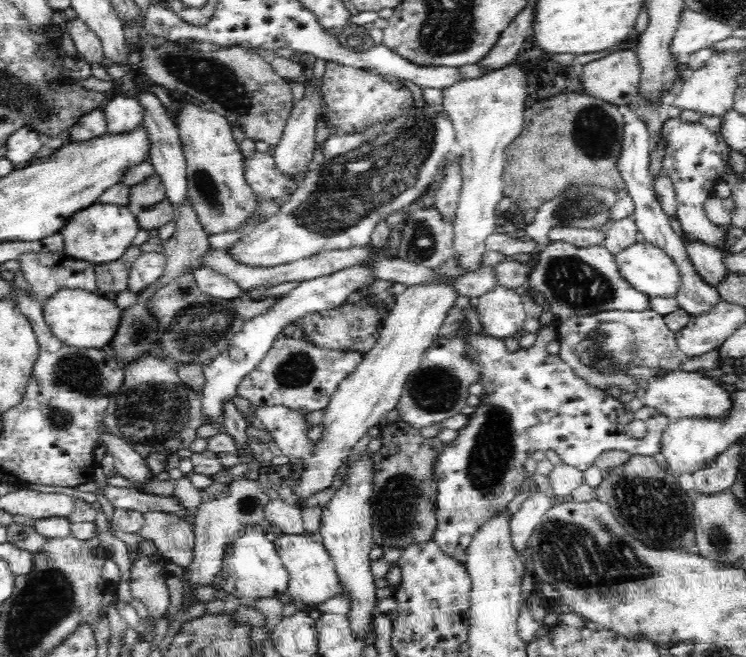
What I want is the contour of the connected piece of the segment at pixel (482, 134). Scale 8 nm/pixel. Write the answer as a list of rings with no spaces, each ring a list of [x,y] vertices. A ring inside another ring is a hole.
[[[512,62],[504,68],[481,77],[464,79],[443,90],[443,110],[450,116],[457,142],[462,146],[461,173],[463,183],[453,220],[453,249],[463,274],[483,268],[482,254],[487,251],[485,240],[500,218],[494,213],[496,204],[504,198],[502,172],[506,148],[518,138],[523,129],[527,109],[528,75],[520,63]]]

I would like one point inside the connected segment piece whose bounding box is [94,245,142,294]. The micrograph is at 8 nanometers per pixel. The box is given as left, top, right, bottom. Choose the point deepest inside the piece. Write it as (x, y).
(110, 277)

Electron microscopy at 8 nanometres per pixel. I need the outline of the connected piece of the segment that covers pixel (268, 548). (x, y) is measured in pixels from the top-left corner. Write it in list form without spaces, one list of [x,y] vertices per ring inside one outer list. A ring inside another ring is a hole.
[[[243,525],[238,536],[227,545],[224,565],[224,592],[234,594],[234,599],[285,598],[287,599],[288,571],[281,561],[277,548],[266,540],[260,526]]]

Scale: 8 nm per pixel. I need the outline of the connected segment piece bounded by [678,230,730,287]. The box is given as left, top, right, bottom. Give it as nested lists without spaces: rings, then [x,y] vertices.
[[[678,231],[684,246],[688,251],[690,260],[695,265],[700,278],[710,286],[718,286],[730,272],[724,263],[725,252],[716,246],[710,246],[705,242],[696,242],[695,240],[685,240],[683,232]]]

